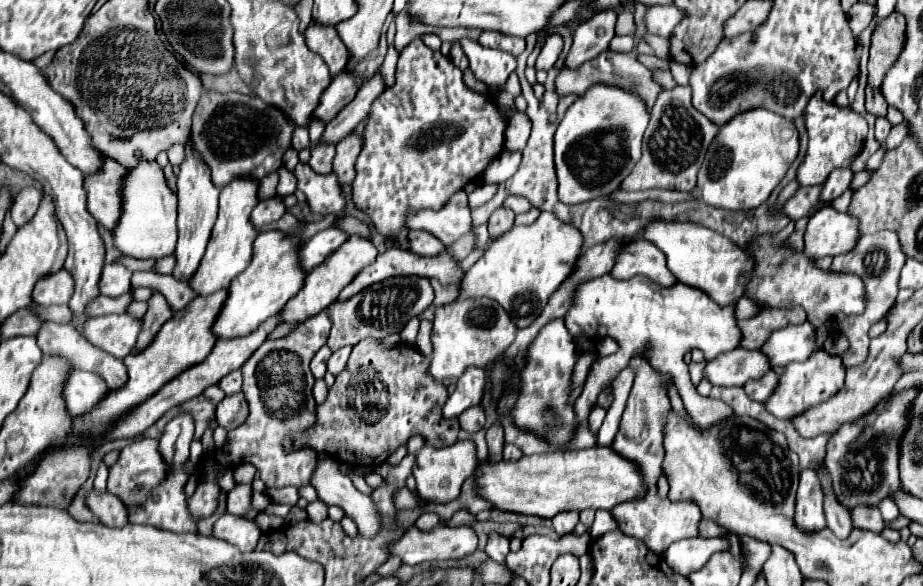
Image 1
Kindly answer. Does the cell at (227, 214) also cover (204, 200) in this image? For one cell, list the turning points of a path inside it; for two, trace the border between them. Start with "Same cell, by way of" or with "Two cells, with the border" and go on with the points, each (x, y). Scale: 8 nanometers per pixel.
Two cells, with the border (189, 283), (204, 257), (215, 224), (215, 217), (217, 217), (221, 189)

